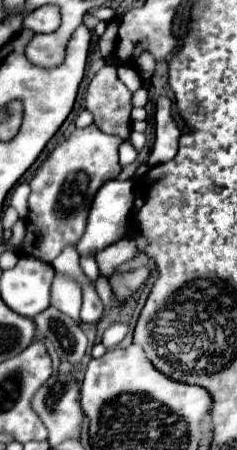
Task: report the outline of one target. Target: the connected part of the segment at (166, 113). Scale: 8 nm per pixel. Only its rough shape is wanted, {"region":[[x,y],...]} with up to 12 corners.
{"region":[[155,101],[155,142],[151,167],[175,155],[181,129],[172,101]]}

